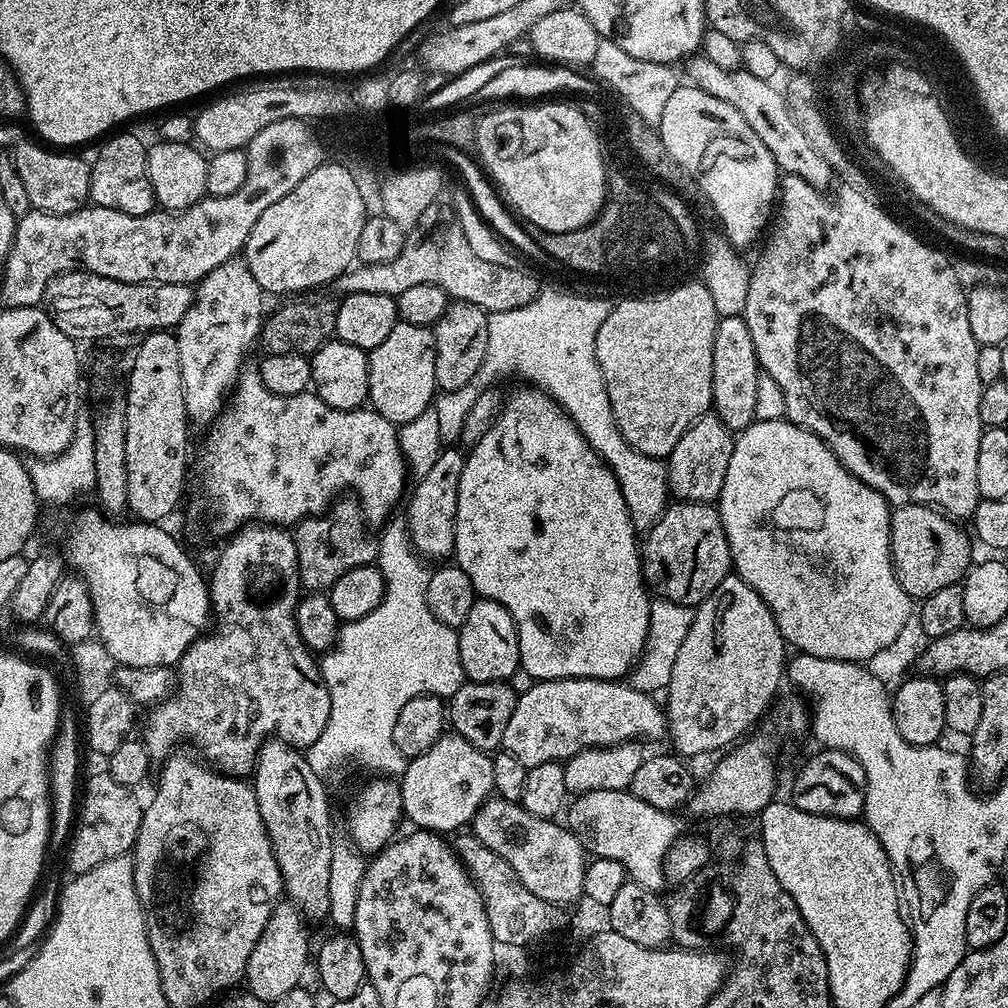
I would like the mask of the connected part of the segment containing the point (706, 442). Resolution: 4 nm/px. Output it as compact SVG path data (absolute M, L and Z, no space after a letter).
M715 414L700 416L678 438L674 450L666 458L668 466L668 491L677 501L690 504L712 504L719 501L722 482L726 482L726 466L730 466L730 454L734 434Z

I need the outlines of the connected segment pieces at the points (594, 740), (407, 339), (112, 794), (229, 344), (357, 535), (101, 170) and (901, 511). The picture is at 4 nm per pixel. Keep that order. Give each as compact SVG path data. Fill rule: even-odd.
M562 678L561 680L537 680L529 683L525 692L521 691L516 698L514 714L510 714L510 723L506 725L506 734L502 745L503 751L508 752L518 762L522 762L525 768L542 766L542 762L563 762L569 760L574 754L578 754L587 748L605 748L611 744L627 744L629 742L645 742L644 740L664 740L666 736L666 712L663 707L655 704L653 697L644 692L631 688L626 682L615 680L591 680L590 678Z
M397 322L386 339L368 352L368 399L373 412L382 414L391 424L401 426L433 407L437 395L434 378L436 338L431 327L423 328Z
M104 770L90 777L88 785L83 785L78 819L66 848L69 873L94 870L94 866L102 866L102 862L110 862L110 858L127 856L135 849L138 830L144 817L142 800L140 804L136 794L133 789L122 786L122 782L114 782L114 778L110 778Z
M240 258L222 262L195 285L192 305L174 329L178 362L182 366L182 394L193 425L209 425L225 407L246 363L244 355L251 344L257 343L266 319L264 300L265 292Z
M337 498L328 505L326 512L320 513L319 516L308 516L305 520L300 521L294 528L294 539L296 549L298 550L298 574L300 583L308 592L327 593L328 589L346 574L346 570L354 570L358 566L367 564L376 564L380 546L375 535L368 536L370 531L369 525L364 519L364 513L360 511L360 502L355 498Z
M119 132L103 141L105 144L101 146L96 161L91 161L88 200L97 208L118 210L131 216L145 216L157 207L156 195L148 177L148 148L134 133Z
M901 504L892 508L890 518L890 546L892 547L892 565L896 571L902 590L913 598L923 598L934 594L934 590L943 590L945 586L960 584L968 575L968 569L974 563L972 544L969 533L963 532L961 525L952 517L944 515L938 508L928 504Z

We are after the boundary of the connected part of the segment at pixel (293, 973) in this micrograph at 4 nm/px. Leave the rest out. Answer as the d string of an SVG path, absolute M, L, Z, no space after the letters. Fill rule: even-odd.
M281 902L270 914L270 922L266 922L266 930L262 938L258 938L258 946L250 952L250 962L246 966L247 991L259 1000L272 1005L290 990L301 987L304 971L310 968L310 948L308 952L308 928L300 909L291 902Z

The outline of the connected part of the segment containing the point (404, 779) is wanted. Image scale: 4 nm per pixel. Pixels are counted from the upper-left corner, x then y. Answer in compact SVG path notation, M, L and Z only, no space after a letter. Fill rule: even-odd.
M445 734L439 736L434 742L434 746L430 746L430 750L426 750L422 754L411 757L405 763L402 775L399 777L398 783L400 786L400 793L402 794L402 806L404 807L404 816L407 819L412 819L417 829L427 830L429 832L438 832L441 834L449 834L448 832L455 833L457 830L455 828L460 828L463 826L471 825L474 814L481 806L484 805L485 800L489 799L493 795L494 789L492 783L494 782L494 766L492 765L492 756L489 753L478 750L478 746L470 746L470 742L466 742L466 738L455 734Z

